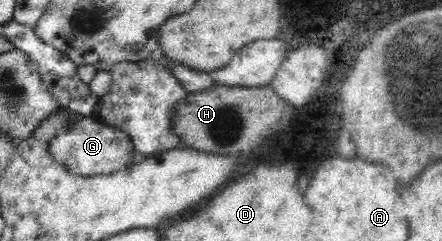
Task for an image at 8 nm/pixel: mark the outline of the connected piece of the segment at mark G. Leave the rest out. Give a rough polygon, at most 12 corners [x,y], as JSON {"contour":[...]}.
{"contour":[[72,117],[49,155],[82,177],[138,158],[125,132]]}

